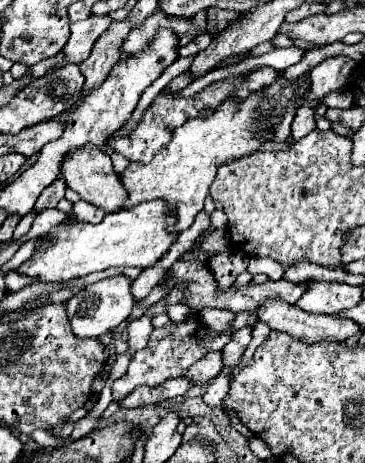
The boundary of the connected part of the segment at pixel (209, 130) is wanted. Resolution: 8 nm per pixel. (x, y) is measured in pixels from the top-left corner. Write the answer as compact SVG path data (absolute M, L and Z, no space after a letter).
M279 74L277 84L267 88L267 92L249 96L243 102L227 100L227 104L217 108L211 116L187 120L187 124L175 128L173 140L163 146L149 164L131 162L119 174L121 184L129 194L123 202L123 208L159 198L177 218L169 230L177 234L187 230L193 224L195 214L203 210L203 200L209 194L209 186L215 180L219 164L229 158L243 158L253 154L265 142L265 132L281 122L289 100L295 96L295 82L289 82L287 88L283 88L281 78L283 74Z

